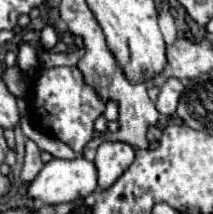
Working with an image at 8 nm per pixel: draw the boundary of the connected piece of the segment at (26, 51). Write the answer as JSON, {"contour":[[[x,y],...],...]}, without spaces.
{"contour":[[[20,43],[20,47],[18,47],[18,63],[16,65],[18,65],[20,73],[26,73],[28,69],[32,69],[32,67],[38,65],[36,51],[28,43]]]}

